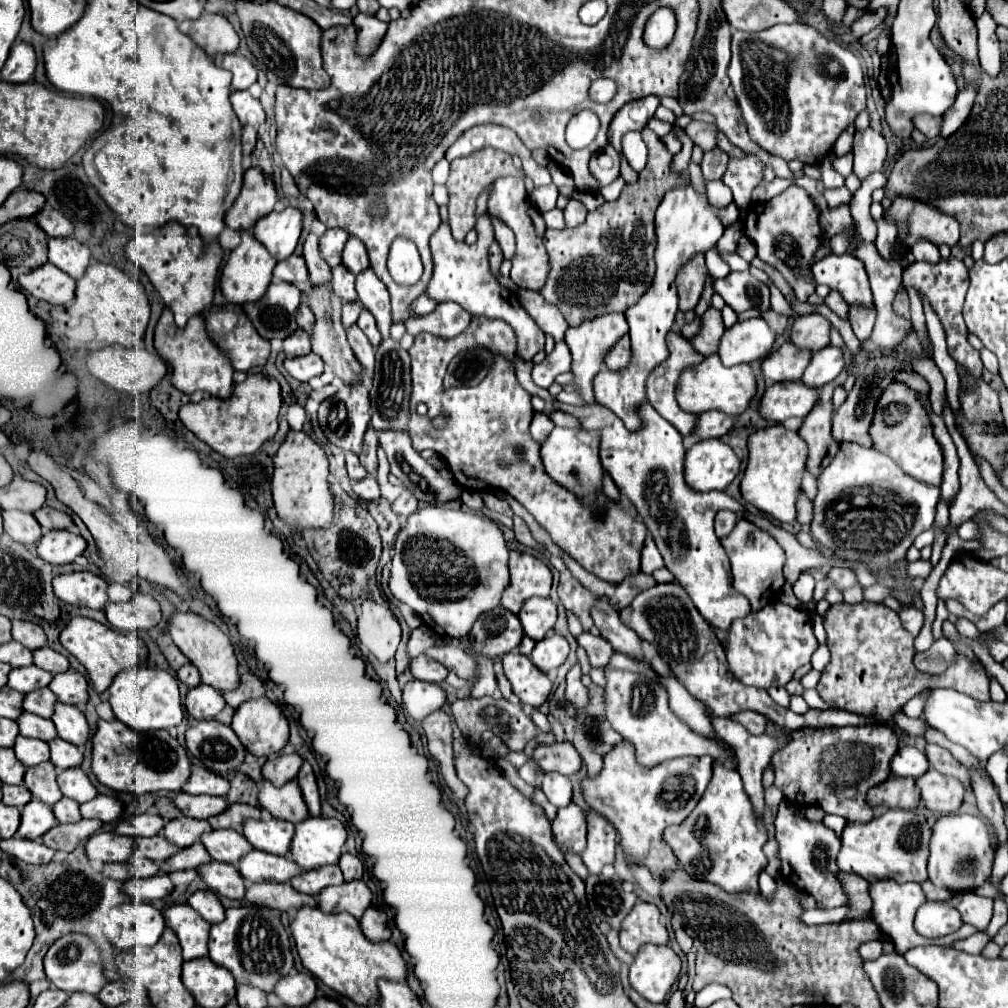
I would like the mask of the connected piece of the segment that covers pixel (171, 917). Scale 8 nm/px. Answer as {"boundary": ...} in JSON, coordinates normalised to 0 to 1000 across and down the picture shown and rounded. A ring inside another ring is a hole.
{"boundary":[[[174,897],[166,901],[164,917],[176,925],[184,952],[201,950],[207,946],[205,933],[209,917],[188,897]]]}

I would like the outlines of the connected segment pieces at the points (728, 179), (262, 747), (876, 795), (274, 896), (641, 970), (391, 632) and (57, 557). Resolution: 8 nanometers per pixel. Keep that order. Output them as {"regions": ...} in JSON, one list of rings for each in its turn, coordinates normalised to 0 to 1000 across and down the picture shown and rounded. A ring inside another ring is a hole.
{"regions":[[[[741,153],[739,157],[725,157],[717,181],[725,187],[727,198],[733,206],[745,200],[745,188],[757,179],[757,163],[751,155]]],[[[265,690],[241,696],[231,710],[229,722],[251,750],[271,750],[287,734],[287,716]]],[[[884,770],[880,776],[868,780],[860,788],[860,796],[866,802],[878,800],[878,802],[896,802],[896,804],[908,804],[912,800],[912,784],[908,782],[906,772],[890,772]]],[[[261,875],[261,877],[247,877],[243,895],[265,899],[271,903],[287,905],[297,903],[299,899],[314,899],[314,893],[311,889],[299,887],[291,883],[287,877],[273,877],[273,875]]],[[[638,938],[626,956],[626,978],[644,994],[660,994],[674,970],[676,952],[664,938]]],[[[364,593],[358,599],[354,633],[374,651],[376,657],[384,657],[392,651],[392,645],[396,641],[398,621],[384,601]]],[[[47,526],[39,536],[37,550],[55,562],[70,560],[76,552],[80,552],[86,544],[82,532],[72,530],[68,526]]]]}

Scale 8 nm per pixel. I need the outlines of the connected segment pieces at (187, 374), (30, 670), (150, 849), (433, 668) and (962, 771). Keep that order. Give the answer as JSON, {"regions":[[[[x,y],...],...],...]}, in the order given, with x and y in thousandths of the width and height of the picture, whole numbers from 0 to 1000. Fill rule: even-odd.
{"regions":[[[[164,304],[160,315],[154,323],[154,347],[158,349],[160,355],[164,355],[164,359],[170,361],[170,365],[172,365],[170,379],[176,387],[180,387],[184,391],[201,387],[215,395],[229,393],[229,383],[231,383],[229,359],[227,359],[225,351],[221,351],[221,347],[217,347],[217,343],[213,343],[213,339],[209,339],[209,335],[205,335],[205,327],[203,327],[203,319],[201,319],[199,312],[189,315],[189,319],[186,319],[184,325],[176,325],[172,319],[170,308]]],[[[25,661],[25,663],[15,663],[9,669],[7,681],[13,685],[19,685],[23,688],[29,688],[33,685],[45,683],[51,677],[53,669],[47,665],[41,665],[37,661]]],[[[154,827],[148,831],[136,831],[136,841],[152,855],[160,857],[166,851],[170,851],[178,841],[172,835],[166,835],[166,831],[162,831],[162,827]]],[[[420,649],[408,655],[406,665],[412,673],[422,675],[422,677],[432,677],[432,679],[439,677],[441,671],[443,671],[443,663],[438,657],[432,657],[430,653],[424,653]]],[[[920,738],[920,752],[922,752],[922,758],[932,764],[934,768],[939,768],[939,770],[945,770],[949,772],[951,776],[955,776],[959,780],[959,786],[965,786],[963,784],[963,770],[959,768],[959,762],[949,756],[941,744],[938,742],[932,742],[930,738]]]]}

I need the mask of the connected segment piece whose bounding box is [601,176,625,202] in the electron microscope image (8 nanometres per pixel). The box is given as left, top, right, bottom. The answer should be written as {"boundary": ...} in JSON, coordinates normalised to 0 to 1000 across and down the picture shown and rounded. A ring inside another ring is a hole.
{"boundary":[[[614,175],[610,181],[606,181],[604,185],[598,185],[596,187],[596,192],[598,192],[598,196],[602,198],[602,200],[606,200],[606,198],[610,198],[612,194],[614,194],[614,190],[616,190],[616,187],[620,185],[620,179]]]}

